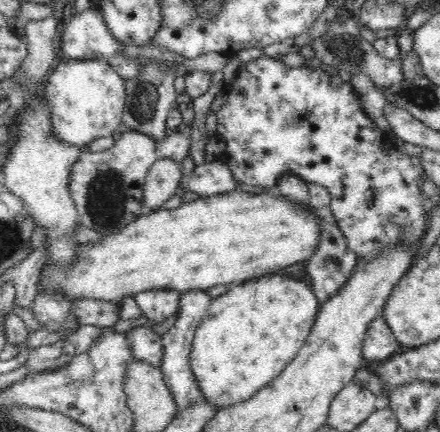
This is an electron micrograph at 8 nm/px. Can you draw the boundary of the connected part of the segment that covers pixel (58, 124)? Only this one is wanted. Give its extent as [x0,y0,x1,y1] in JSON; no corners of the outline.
[44,58,125,151]

